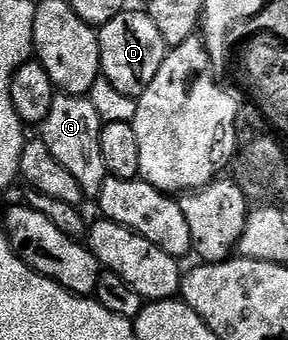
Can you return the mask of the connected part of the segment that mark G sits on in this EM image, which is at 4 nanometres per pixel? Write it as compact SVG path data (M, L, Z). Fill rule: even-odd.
M55 96L52 111L48 111L48 119L40 127L40 140L46 144L48 151L66 170L80 183L83 194L87 198L97 198L100 187L107 179L104 167L104 155L100 152L100 135L103 122L90 102L89 96L71 97Z

